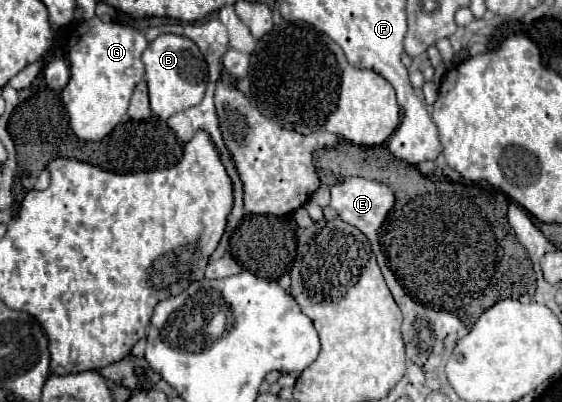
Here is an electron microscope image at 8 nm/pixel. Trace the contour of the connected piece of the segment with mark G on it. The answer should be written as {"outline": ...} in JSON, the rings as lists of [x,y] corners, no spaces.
{"outline":[[[100,17],[82,21],[68,43],[70,81],[62,89],[62,103],[70,117],[70,127],[78,139],[100,141],[124,117],[136,83],[144,77],[142,53],[148,41],[144,33],[122,23],[104,23]]]}

